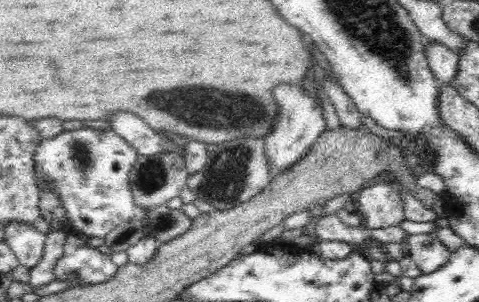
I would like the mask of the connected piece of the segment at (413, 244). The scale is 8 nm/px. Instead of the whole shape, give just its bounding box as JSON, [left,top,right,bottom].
[406,234,452,275]

